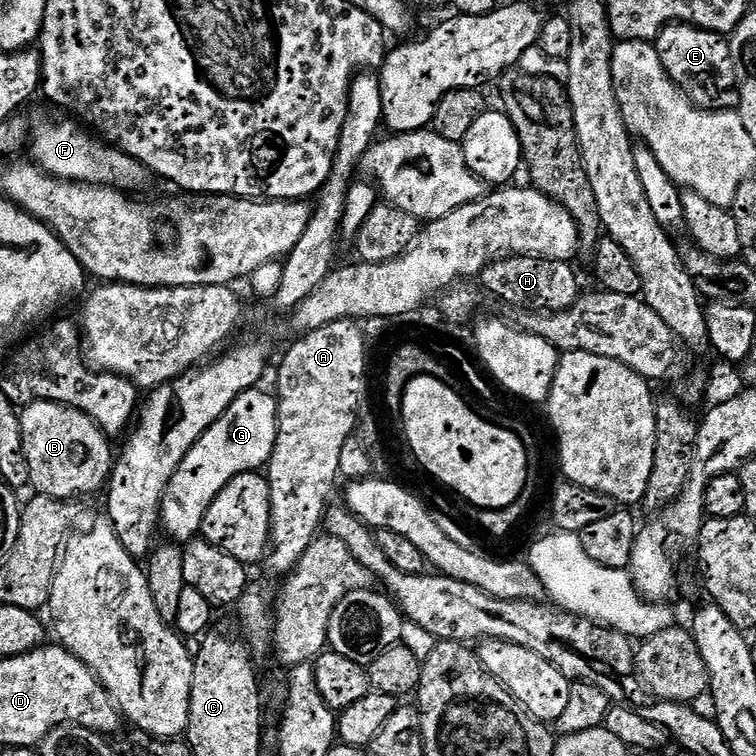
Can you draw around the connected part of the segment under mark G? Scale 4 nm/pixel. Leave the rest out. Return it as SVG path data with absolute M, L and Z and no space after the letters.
M257 386L238 394L234 402L230 402L230 408L226 414L194 442L190 454L182 458L180 467L170 478L170 482L164 491L164 497L160 499L160 523L159 527L165 532L167 539L172 542L187 542L197 539L201 535L200 527L204 521L206 510L210 502L214 500L230 481L243 472L254 472L263 469L267 465L268 459L272 457L274 442L278 434L278 422L276 421L276 397L271 391L263 392L263 387Z

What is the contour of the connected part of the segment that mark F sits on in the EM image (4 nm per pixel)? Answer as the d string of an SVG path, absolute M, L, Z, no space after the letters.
M79 123L76 124L44 124L37 132L35 129L30 140L30 153L32 152L33 156L31 159L43 172L56 177L57 180L107 186L117 190L140 188L150 179L148 169L139 164L133 156L127 156L115 146L109 146L103 139L97 138Z

